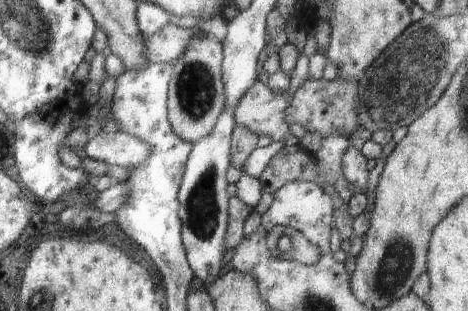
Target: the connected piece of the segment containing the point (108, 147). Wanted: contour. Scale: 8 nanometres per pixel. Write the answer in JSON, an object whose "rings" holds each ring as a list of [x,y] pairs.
{"rings":[[[101,131],[89,139],[84,150],[94,161],[127,168],[139,165],[147,161],[147,157],[151,157],[151,145],[125,131],[115,133]]]}

